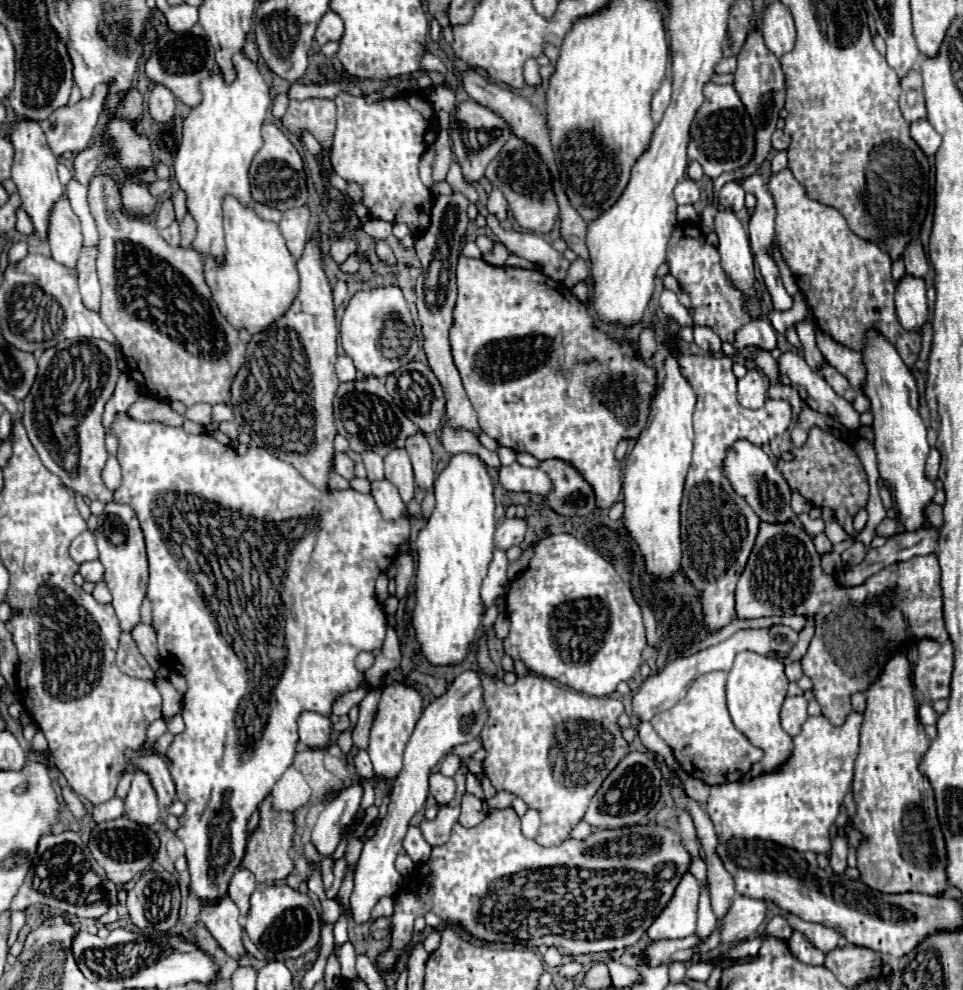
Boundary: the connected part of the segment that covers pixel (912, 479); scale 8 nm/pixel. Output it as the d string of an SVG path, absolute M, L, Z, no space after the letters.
M868 332L868 348L864 348L864 364L868 368L868 378L864 384L864 394L872 402L874 414L874 448L878 454L878 470L886 488L892 494L894 508L898 510L900 524L904 530L914 532L922 528L926 516L924 510L936 494L936 484L926 478L924 464L928 458L928 438L926 424L918 416L918 390L908 366L900 360L898 352L876 332Z

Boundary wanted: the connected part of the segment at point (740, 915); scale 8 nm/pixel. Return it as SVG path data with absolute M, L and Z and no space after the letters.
M736 896L726 916L720 920L720 942L738 944L750 938L766 918L766 902Z

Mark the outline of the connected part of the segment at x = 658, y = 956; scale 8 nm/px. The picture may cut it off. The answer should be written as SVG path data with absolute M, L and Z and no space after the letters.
M692 934L688 938L682 940L658 940L646 946L646 950L642 952L642 956L646 956L650 966L658 966L658 964L666 964L668 958L676 952L676 950L684 950L684 948L692 948L698 944L698 938Z

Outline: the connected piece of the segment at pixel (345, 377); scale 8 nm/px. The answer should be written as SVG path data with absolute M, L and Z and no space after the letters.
M340 356L336 362L336 374L338 374L340 382L354 382L356 380L354 362L348 356Z

